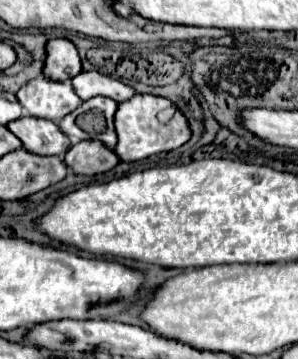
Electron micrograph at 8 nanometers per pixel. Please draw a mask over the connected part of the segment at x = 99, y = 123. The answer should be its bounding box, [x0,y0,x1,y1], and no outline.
[59,96,117,148]

